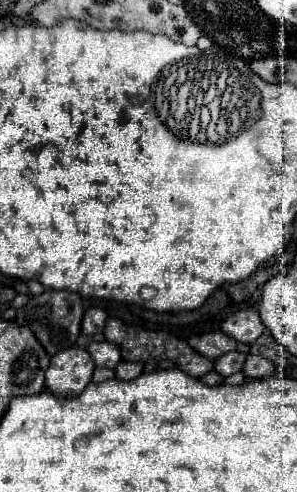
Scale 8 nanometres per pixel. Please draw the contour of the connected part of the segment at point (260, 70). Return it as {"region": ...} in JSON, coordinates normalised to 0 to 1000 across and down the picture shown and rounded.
{"region":[[[845,126],[838,130],[845,134],[845,142],[859,142],[892,167],[912,167],[912,171],[926,171],[933,163],[926,163],[926,134],[919,134],[919,126]]]}

